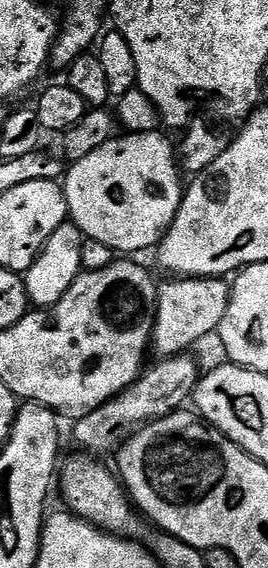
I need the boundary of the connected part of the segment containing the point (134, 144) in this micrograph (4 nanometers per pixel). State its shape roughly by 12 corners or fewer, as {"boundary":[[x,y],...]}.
{"boundary":[[118,134],[69,165],[69,219],[153,249],[182,205],[175,145]]}

